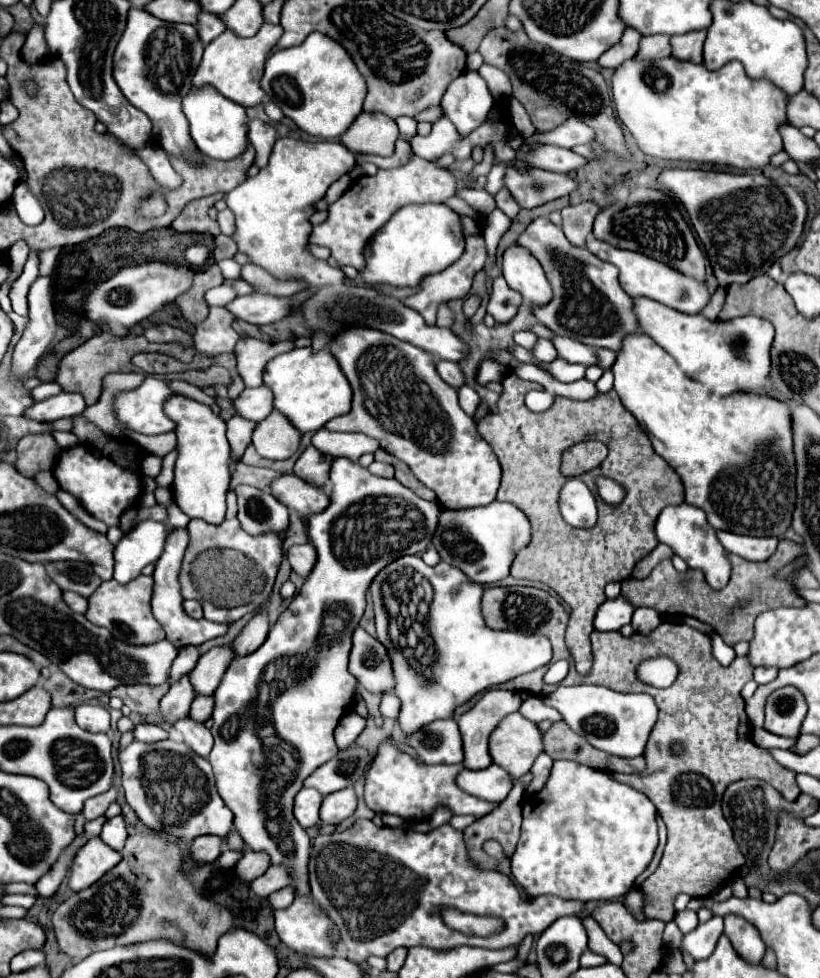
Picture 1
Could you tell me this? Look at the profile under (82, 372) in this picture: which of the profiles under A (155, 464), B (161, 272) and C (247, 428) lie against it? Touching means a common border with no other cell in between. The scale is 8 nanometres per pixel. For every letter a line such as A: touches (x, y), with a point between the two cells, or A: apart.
A: apart
B: touches (111, 335)
C: apart

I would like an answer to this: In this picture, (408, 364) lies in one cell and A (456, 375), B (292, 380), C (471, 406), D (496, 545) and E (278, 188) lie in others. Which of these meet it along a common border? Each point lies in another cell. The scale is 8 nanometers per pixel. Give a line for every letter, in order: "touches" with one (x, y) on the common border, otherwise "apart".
A: touches (442, 379)
B: touches (348, 382)
C: touches (461, 406)
D: touches (468, 507)
E: touches (388, 334)

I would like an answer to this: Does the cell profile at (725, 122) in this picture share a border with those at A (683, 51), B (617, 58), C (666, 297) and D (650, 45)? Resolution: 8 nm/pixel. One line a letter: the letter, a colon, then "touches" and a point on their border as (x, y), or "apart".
A: touches (686, 60)
B: touches (624, 61)
C: apart
D: touches (653, 57)

